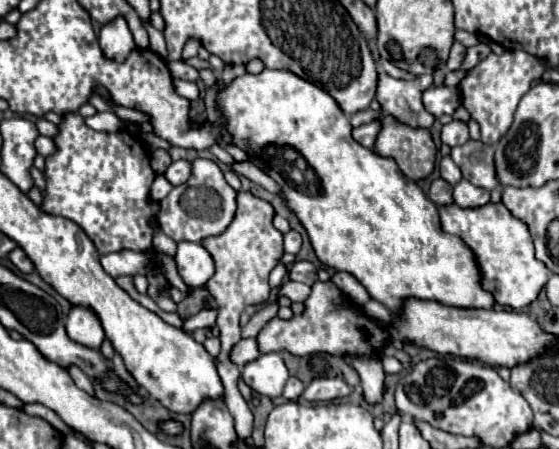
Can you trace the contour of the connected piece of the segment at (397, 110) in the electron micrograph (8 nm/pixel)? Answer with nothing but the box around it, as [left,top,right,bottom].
[377,74,433,128]

